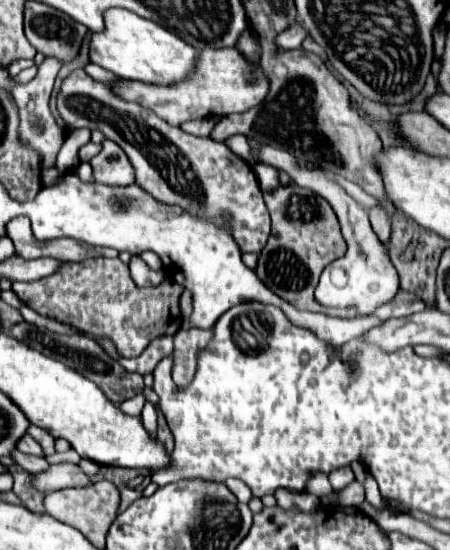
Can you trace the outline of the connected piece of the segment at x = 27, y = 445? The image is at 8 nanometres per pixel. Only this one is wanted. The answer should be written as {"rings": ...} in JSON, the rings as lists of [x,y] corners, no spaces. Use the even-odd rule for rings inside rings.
{"rings":[[[27,433],[19,443],[17,443],[17,449],[21,451],[21,453],[29,453],[29,455],[37,455],[37,457],[45,457],[45,453],[43,453],[43,449],[41,449],[41,445]]]}

